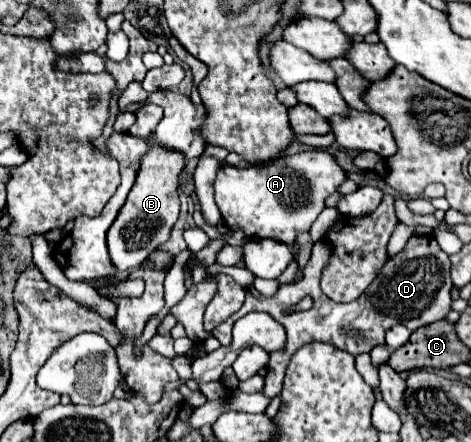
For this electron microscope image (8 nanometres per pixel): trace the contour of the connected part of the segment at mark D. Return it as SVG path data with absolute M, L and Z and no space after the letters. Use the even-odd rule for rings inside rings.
M434 235L410 237L404 251L390 257L386 261L386 265L382 267L380 275L368 285L364 295L360 295L352 303L336 303L320 289L321 272L329 259L329 254L322 245L327 244L320 240L312 247L310 259L306 269L304 269L304 279L300 283L281 284L274 297L264 297L254 287L248 287L246 289L246 301L244 301L242 309L236 311L232 317L228 317L224 323L220 323L212 331L214 337L222 345L228 345L232 339L232 325L250 311L266 311L278 323L284 325L284 329L288 333L288 341L286 341L284 351L270 355L268 375L266 375L266 385L264 385L266 397L276 397L280 393L284 371L288 367L288 357L292 357L298 351L298 347L304 347L312 341L328 341L328 343L340 347L352 355L358 355L358 353L370 351L374 345L382 345L386 331L398 323L402 323L410 331L414 331L420 325L428 325L428 323L434 323L436 319L444 319L452 309L452 295L450 295L450 291L452 291L452 279L450 279L452 263L450 263L448 253L444 253L440 249L440 245L436 243ZM305 296L310 296L313 299L312 309L292 311L292 305L298 305ZM348 329L362 331L366 337L366 343L356 343L354 339L344 335L344 331L348 331Z

